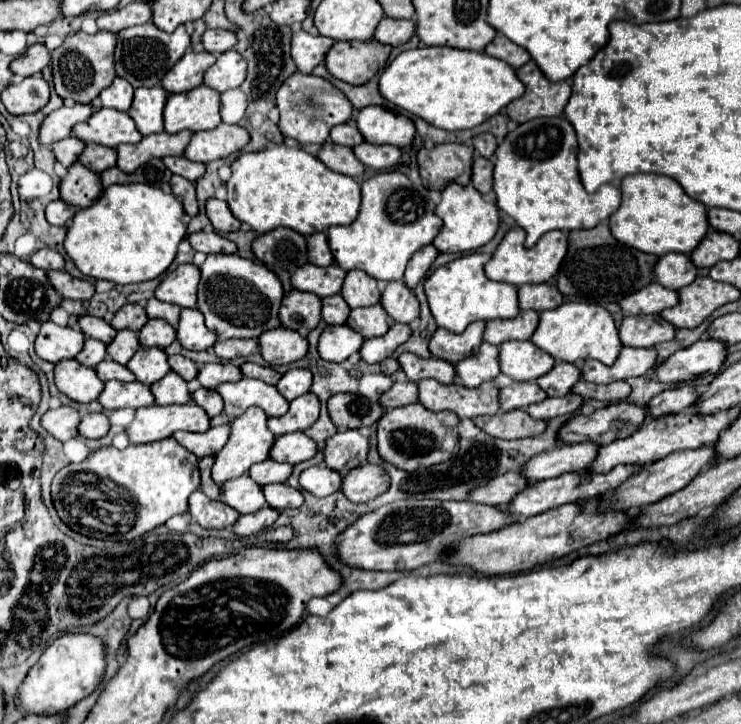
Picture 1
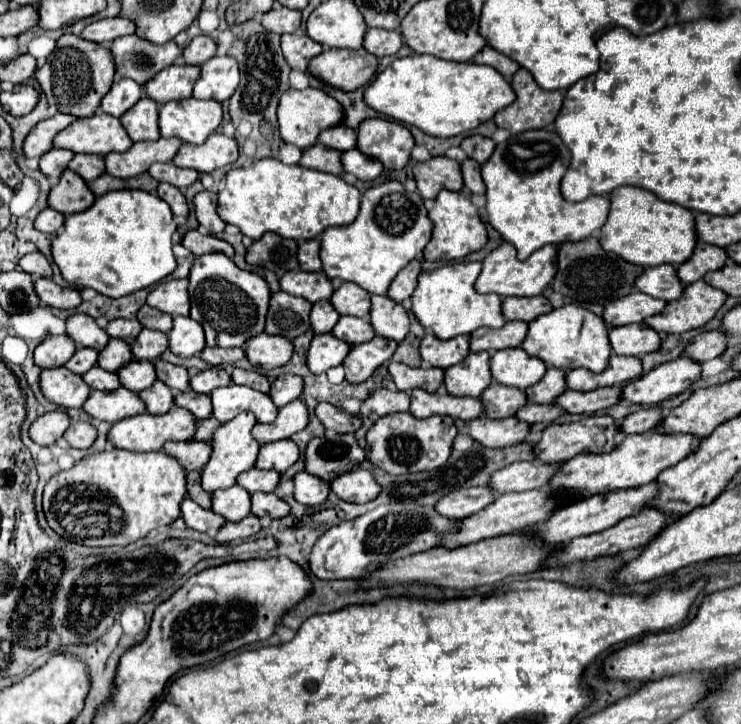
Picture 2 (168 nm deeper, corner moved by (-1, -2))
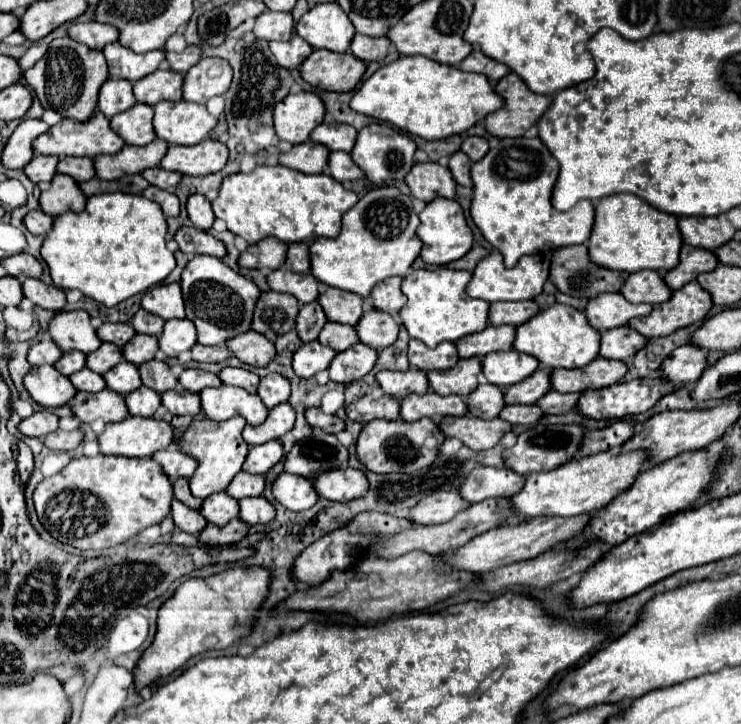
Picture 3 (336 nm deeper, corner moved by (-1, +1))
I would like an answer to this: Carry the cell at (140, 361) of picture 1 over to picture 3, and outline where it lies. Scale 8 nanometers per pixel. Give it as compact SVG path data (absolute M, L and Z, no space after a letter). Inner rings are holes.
M120 361L116 367L112 367L104 375L104 379L106 379L108 389L112 389L116 393L122 393L122 395L128 395L130 391L136 391L142 385L138 367L134 363L128 363L128 361Z

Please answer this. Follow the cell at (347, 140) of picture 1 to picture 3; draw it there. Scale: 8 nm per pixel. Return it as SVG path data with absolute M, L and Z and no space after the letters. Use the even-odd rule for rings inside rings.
M322 123L318 125L312 135L316 143L326 145L330 151L348 151L354 147L356 141L356 129L344 123Z

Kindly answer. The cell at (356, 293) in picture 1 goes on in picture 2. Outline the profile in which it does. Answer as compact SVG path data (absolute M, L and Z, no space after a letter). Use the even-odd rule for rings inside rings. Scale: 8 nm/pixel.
M352 282L340 284L340 288L334 290L330 298L334 310L340 316L356 316L356 318L368 318L370 310L370 294L366 290L360 290Z

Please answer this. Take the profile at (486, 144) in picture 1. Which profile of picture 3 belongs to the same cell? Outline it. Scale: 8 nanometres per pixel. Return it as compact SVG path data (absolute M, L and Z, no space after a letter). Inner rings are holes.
M466 137L462 141L462 151L470 157L472 163L476 163L488 153L488 141L484 137Z

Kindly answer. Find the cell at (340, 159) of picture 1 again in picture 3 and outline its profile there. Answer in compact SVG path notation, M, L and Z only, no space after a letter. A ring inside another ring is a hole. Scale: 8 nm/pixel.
M308 139L306 143L294 145L292 151L280 153L280 163L302 173L322 173L328 165L328 155L330 153L324 145Z

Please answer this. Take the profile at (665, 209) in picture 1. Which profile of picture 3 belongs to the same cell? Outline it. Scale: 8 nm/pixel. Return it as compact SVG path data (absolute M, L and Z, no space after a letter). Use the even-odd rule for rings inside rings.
M620 193L598 201L594 229L588 239L590 259L594 263L628 273L640 269L670 271L680 263L680 247L682 239L676 215L664 215L664 211L648 207L644 199L636 199L636 195Z

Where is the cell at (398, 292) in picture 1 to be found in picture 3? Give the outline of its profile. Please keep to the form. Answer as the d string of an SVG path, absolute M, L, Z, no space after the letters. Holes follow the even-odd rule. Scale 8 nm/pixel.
M370 307L356 325L358 337L362 343L370 345L376 351L390 347L398 339L398 323L386 311L376 311Z

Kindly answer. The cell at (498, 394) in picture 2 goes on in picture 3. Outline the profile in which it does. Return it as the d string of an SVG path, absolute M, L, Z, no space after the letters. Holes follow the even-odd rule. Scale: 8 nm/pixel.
M480 383L468 397L468 413L480 419L496 419L504 405L504 391L492 383Z

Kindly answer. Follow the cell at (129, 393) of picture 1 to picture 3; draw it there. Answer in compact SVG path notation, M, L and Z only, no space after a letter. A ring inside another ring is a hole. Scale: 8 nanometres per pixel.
M108 389L100 393L82 391L70 401L70 407L82 423L92 423L96 419L102 419L104 423L114 423L130 415L124 403L124 395L116 395L114 391Z

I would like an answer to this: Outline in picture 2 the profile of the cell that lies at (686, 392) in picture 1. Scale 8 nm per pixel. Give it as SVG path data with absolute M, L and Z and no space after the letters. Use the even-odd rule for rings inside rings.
M658 406L640 408L640 410L636 410L636 412L632 412L630 416L624 418L624 422L620 424L620 432L624 432L624 434L644 434L644 432L652 430L654 426L658 426L660 420L662 420L662 410Z

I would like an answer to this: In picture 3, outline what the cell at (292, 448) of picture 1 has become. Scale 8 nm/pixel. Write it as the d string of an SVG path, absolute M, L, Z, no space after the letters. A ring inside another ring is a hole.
M268 441L262 445L254 445L248 453L248 459L244 461L246 473L260 473L266 475L280 459L284 457L284 447L280 441Z

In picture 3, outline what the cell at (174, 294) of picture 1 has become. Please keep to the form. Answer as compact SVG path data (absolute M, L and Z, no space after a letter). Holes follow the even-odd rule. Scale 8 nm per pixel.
M178 283L156 285L142 297L142 309L154 313L162 319L184 319L184 299Z

